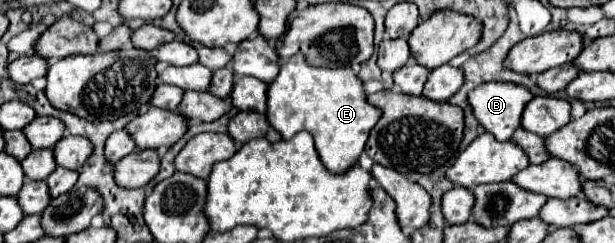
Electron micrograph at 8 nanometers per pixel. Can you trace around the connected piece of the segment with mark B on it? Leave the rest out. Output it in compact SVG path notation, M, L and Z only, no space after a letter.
M493 81L479 85L469 93L469 103L477 121L497 137L497 141L509 141L515 129L521 125L525 105L533 99L533 93L525 85L509 81Z

